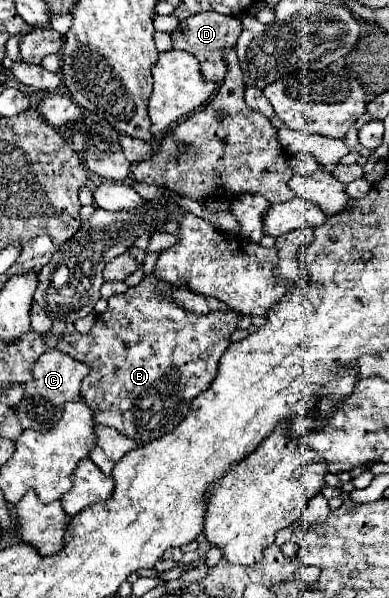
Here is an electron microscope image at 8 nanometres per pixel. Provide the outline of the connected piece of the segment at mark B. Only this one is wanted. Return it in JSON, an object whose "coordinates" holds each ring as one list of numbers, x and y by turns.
{"coordinates":[[153,273,147,274,141,283,137,284,137,286,133,286,133,288,129,288,125,294,111,296,107,310,105,310,101,316,97,316,95,326,91,328,89,334,79,334,79,332,75,332,75,334,65,336,65,338,57,344,57,350,61,350,63,354,73,356,73,358,85,362,85,364,91,368,89,376,83,380,81,396,83,396,83,400,91,406,91,410,95,412,95,422,97,422,97,424,103,424,103,426,113,426,113,428,117,428,121,434,125,434,125,436,129,436,129,438,133,438,133,440,137,440,137,442,151,442,151,440,161,438,163,434,171,432,171,430,187,416,193,398,199,396,201,392,205,392,205,390,211,386,211,382,215,380,217,368,219,368,219,358,225,354,227,346,231,344,229,336,237,330,237,322,239,322,239,314,237,314,237,312,206,315,187,314,183,308,179,308,179,306,173,304,171,300,161,298,161,296,155,294,155,284,157,284,157,282,159,282,159,279]]}

